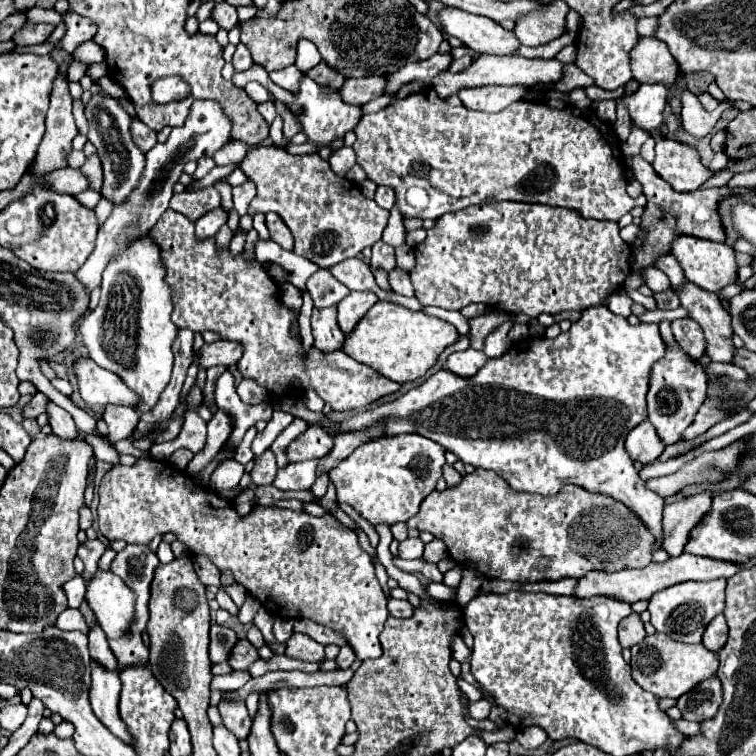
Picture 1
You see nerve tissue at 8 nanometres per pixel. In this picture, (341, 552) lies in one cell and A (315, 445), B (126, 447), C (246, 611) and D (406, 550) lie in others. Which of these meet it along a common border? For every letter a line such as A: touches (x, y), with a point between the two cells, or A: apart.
A: apart
B: touches (144, 457)
C: touches (256, 598)
D: apart

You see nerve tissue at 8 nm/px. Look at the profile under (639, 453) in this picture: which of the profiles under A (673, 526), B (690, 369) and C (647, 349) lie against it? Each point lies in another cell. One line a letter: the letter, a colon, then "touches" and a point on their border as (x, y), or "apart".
A: apart
B: touches (656, 432)
C: touches (626, 437)

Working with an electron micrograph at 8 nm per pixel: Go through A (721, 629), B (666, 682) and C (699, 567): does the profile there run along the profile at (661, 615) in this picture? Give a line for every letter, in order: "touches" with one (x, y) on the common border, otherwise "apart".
A: touches (708, 624)
B: touches (677, 640)
C: touches (688, 580)

